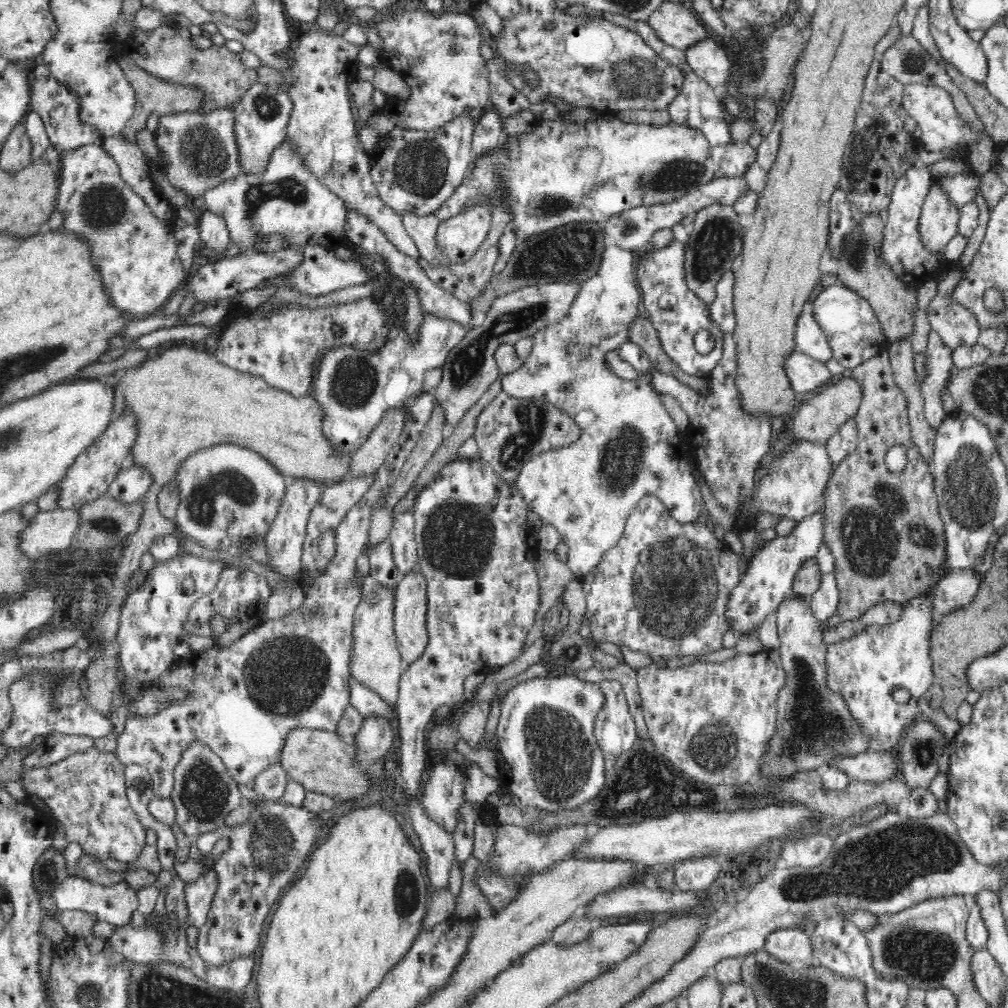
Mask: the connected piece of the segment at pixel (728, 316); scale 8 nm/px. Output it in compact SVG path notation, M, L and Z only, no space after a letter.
M734 270L724 274L716 286L716 300L708 305L710 309L710 321L714 323L716 331L722 334L733 333L736 326L734 315Z

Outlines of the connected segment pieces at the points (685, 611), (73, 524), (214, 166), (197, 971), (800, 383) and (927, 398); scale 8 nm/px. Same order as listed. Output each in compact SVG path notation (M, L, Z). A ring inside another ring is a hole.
M655 495L642 498L630 513L622 538L588 575L580 577L586 593L586 616L593 643L613 642L653 657L702 655L724 648L722 637L730 630L725 618L731 590L740 582L738 554L724 541L718 541L708 521L678 522Z
M56 509L38 512L21 533L21 550L30 559L42 558L70 546L80 528L78 510Z
M217 109L208 114L184 112L159 118L154 130L156 145L162 149L162 163L157 167L166 172L171 184L200 204L203 192L241 173L240 147L234 138L234 113Z
M190 926L184 931L186 932L187 946L189 946L188 968L194 973L194 976L205 980L210 986L244 995L244 988L250 982L254 966L256 966L254 956L240 957L222 966L205 963L196 949L198 931L199 929L194 926Z
M795 350L786 360L786 375L797 394L806 394L835 381L824 363Z
M932 329L928 334L926 358L927 378L920 386L924 400L924 414L928 424L934 430L942 424L948 415L941 403L941 394L948 388L950 370L953 367L952 352L943 344L942 338Z

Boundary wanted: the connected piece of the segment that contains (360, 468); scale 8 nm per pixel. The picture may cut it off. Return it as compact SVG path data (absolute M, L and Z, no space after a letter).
M406 407L393 408L382 415L368 440L354 452L350 460L352 475L371 475L384 464L386 456L402 435L405 416Z

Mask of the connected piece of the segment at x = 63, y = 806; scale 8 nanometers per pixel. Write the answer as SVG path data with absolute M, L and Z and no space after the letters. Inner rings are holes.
M95 746L76 751L48 768L36 768L36 776L30 772L24 774L22 784L24 791L46 802L46 807L64 828L66 840L79 844L83 853L94 856L96 861L114 858L122 863L136 862L147 846L146 828L130 807L125 766L116 752L107 753Z

